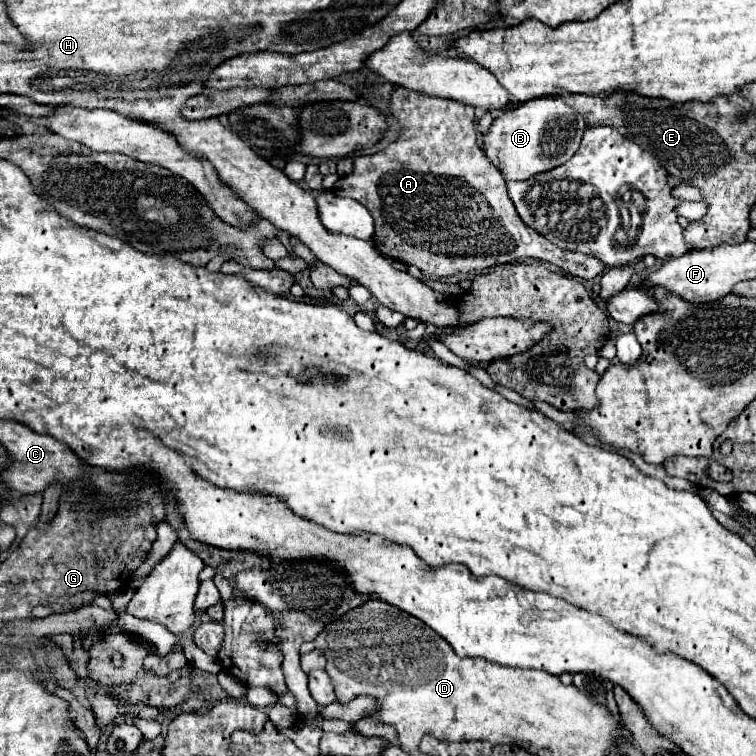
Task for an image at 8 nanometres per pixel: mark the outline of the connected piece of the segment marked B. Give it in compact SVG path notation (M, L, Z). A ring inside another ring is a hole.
M540 98L494 116L490 130L482 134L482 148L486 158L504 174L506 180L528 180L570 160L580 146L584 130L586 124L582 116L560 98Z

